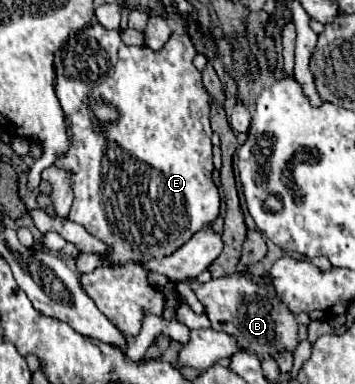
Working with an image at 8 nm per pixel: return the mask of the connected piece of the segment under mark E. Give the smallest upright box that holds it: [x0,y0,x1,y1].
[55,25,221,337]

